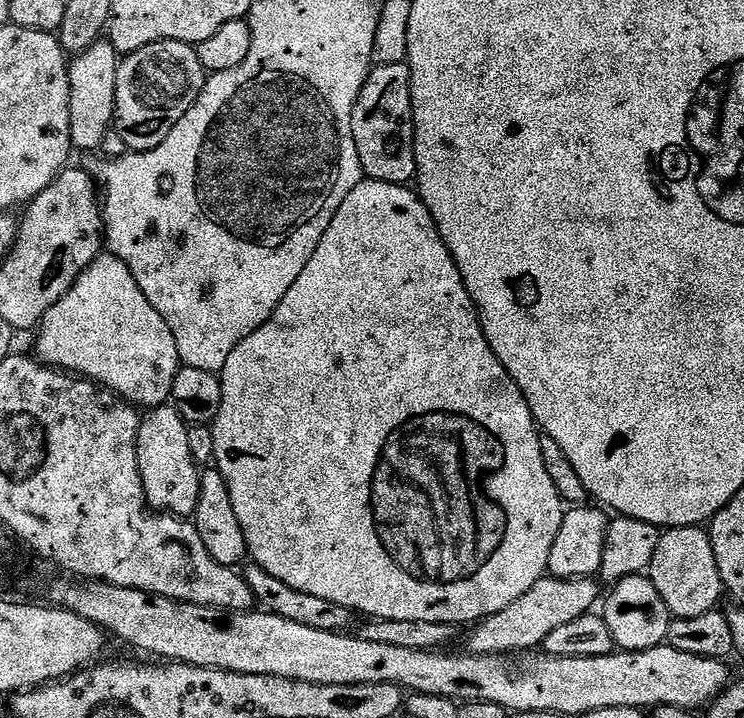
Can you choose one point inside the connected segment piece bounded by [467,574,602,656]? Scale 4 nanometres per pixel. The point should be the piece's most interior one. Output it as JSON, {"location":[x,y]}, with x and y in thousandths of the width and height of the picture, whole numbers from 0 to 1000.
{"location":[742,838]}

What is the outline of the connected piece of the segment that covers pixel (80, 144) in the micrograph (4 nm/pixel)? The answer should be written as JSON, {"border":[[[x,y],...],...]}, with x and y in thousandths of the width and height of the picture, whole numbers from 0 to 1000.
{"border":[[[136,53],[121,70],[106,74],[91,91],[94,109],[94,192],[98,208],[124,214],[134,208],[145,184],[152,182],[156,164],[156,127],[163,74],[151,57]]]}

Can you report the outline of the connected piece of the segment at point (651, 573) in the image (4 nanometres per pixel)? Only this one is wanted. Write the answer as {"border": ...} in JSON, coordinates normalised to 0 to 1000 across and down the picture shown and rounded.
{"border":[[[945,734],[901,735],[888,740],[884,766],[868,798],[879,811],[879,822],[890,827],[890,838],[903,851],[907,862],[938,861],[938,855],[964,851],[968,829],[976,820],[965,799],[965,783],[960,777],[957,748]]]}

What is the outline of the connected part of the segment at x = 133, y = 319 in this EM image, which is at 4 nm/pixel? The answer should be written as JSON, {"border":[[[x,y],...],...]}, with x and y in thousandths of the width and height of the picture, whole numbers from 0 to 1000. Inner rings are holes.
{"border":[[[134,355],[102,389],[99,398],[89,404],[86,414],[73,421],[67,432],[62,432],[48,465],[47,494],[55,507],[126,529],[156,550],[165,552],[179,565],[195,563],[192,567],[203,571],[227,561],[234,526],[245,511],[234,465],[223,443],[218,443],[218,437],[212,437],[212,432],[207,432],[207,426],[196,421],[196,409],[191,409],[185,393],[180,393],[175,370],[169,370],[169,365],[164,365],[157,357]]]}

